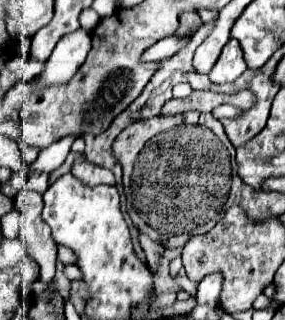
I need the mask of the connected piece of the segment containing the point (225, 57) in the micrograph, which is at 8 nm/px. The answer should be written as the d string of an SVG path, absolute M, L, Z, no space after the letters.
M229 39L229 43L223 47L223 53L221 53L219 61L215 63L213 71L209 73L209 79L213 83L231 83L245 69L247 69L247 65L245 65L239 41L237 39Z

